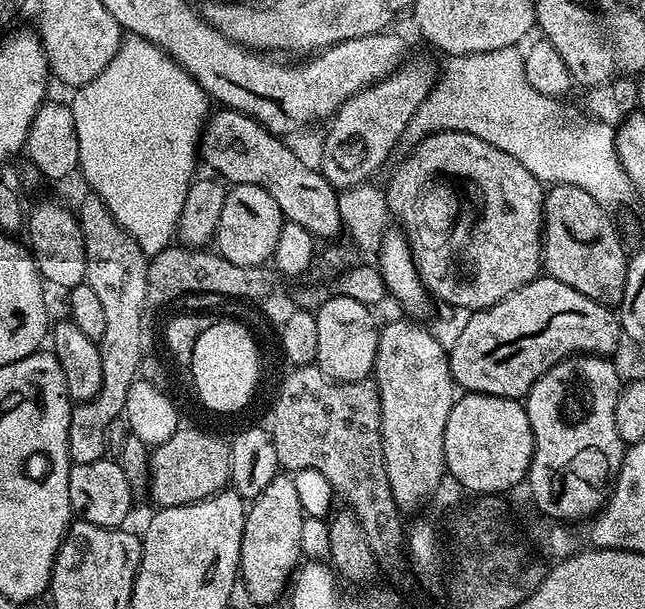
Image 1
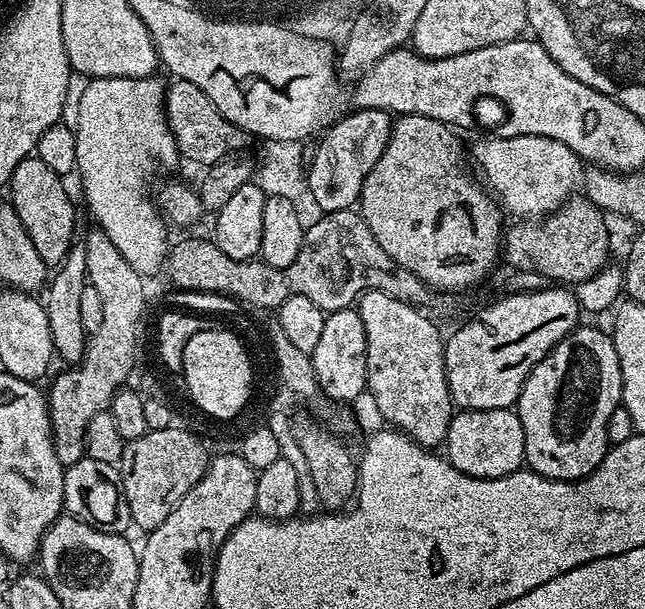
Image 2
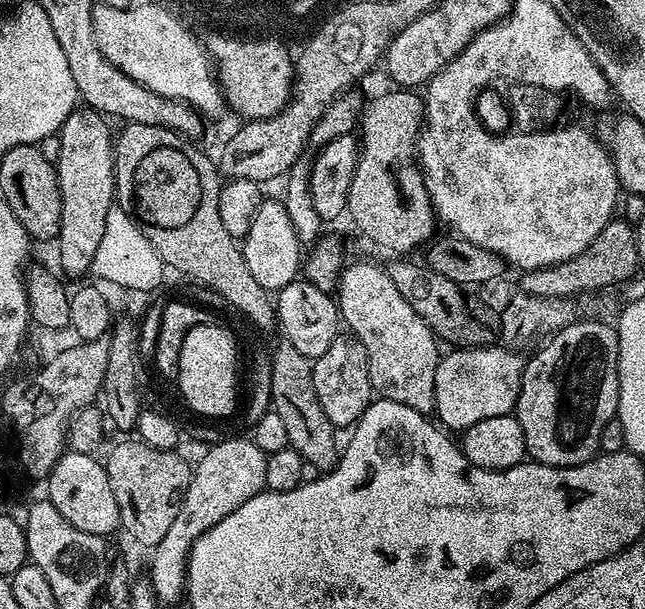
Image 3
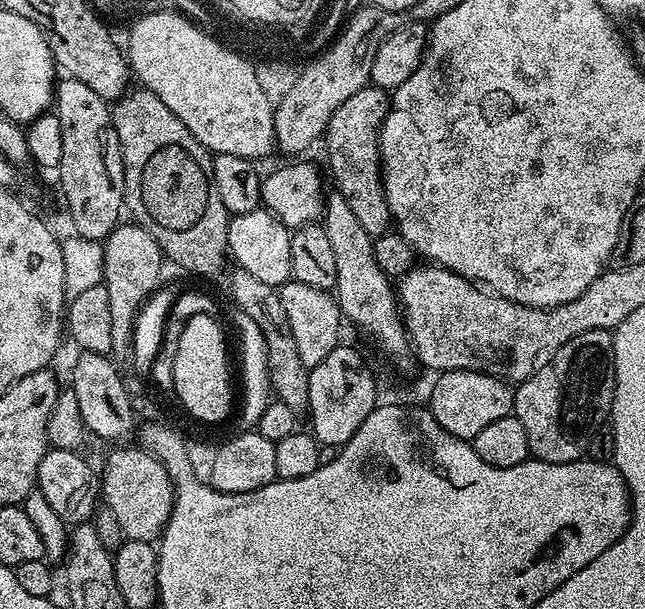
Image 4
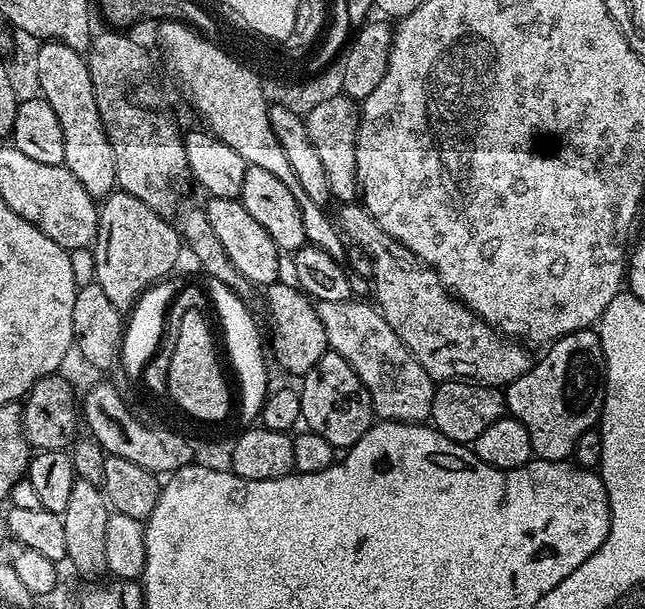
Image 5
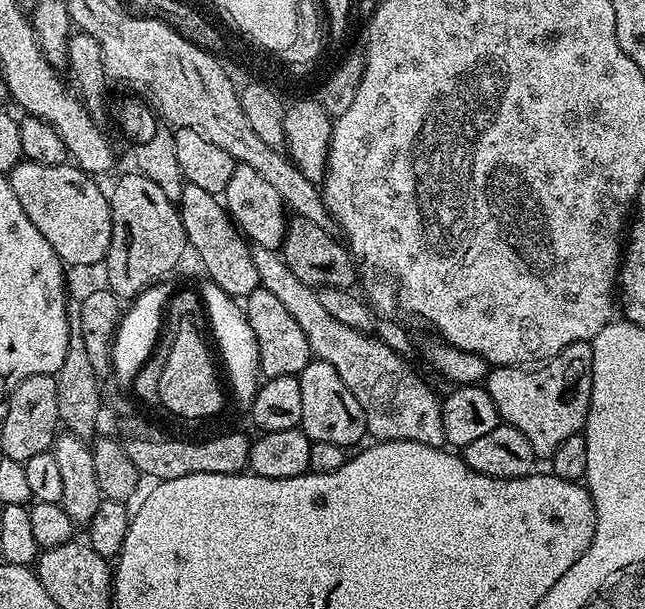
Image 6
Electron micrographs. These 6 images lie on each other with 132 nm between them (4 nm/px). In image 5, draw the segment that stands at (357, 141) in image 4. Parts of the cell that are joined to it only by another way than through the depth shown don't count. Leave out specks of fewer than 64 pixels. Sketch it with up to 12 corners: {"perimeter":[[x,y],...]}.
{"perimeter":[[329,95],[306,112],[333,201],[357,199],[357,101]]}

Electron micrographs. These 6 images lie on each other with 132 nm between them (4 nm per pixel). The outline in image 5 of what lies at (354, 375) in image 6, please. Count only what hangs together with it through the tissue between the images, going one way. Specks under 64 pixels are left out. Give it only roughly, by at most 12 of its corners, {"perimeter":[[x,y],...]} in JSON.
{"perimeter":[[363,299],[315,301],[380,420],[423,424],[436,384]]}

